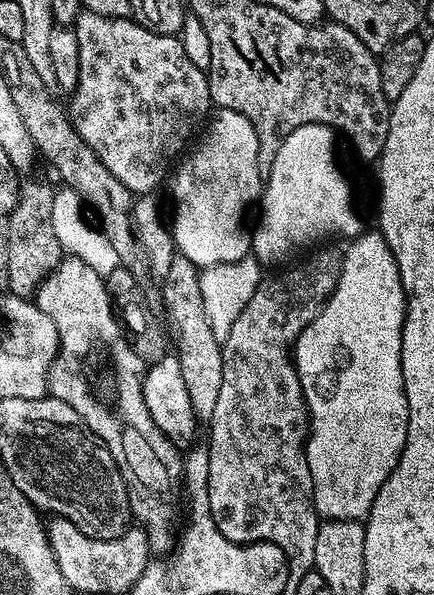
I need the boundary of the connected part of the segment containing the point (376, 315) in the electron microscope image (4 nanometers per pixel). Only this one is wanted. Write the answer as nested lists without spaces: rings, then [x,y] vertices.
[[[361,233],[356,236],[352,247],[342,259],[340,279],[336,282],[336,288],[328,298],[324,308],[302,329],[302,333],[296,338],[294,350],[291,352],[292,362],[296,364],[296,372],[302,385],[304,400],[308,406],[308,434],[306,436],[306,461],[310,465],[310,477],[314,485],[312,500],[316,506],[316,513],[321,520],[325,519],[355,519],[364,521],[368,518],[368,511],[374,505],[374,497],[378,497],[378,489],[390,477],[392,470],[400,463],[400,454],[406,445],[406,433],[408,432],[408,402],[404,396],[404,382],[402,381],[402,365],[400,364],[400,346],[402,345],[402,329],[404,328],[404,314],[408,308],[408,298],[404,296],[404,286],[400,283],[398,265],[394,261],[394,253],[390,253],[390,245],[379,233]]]

